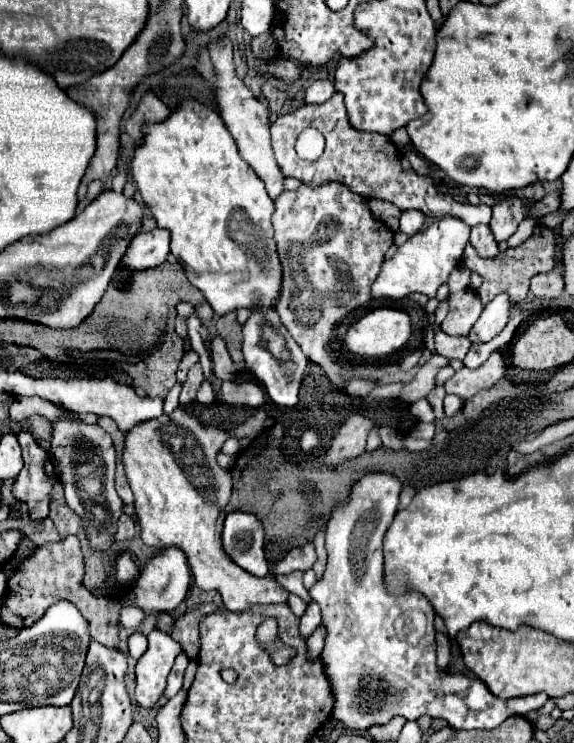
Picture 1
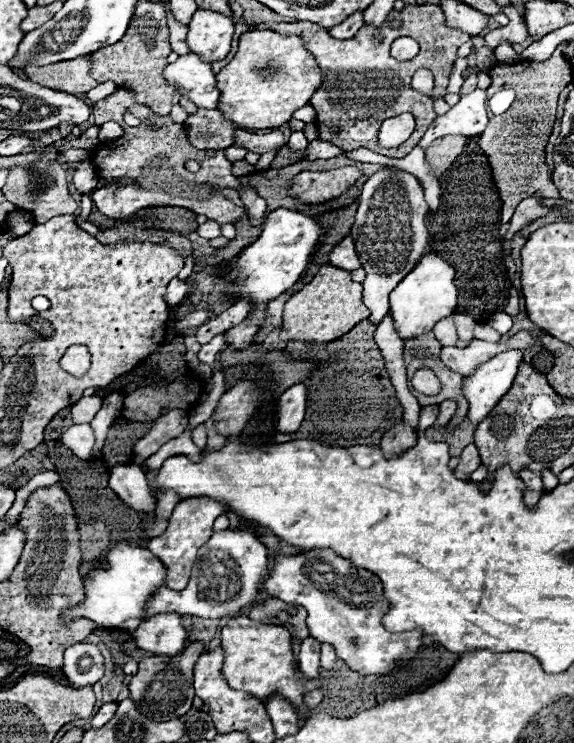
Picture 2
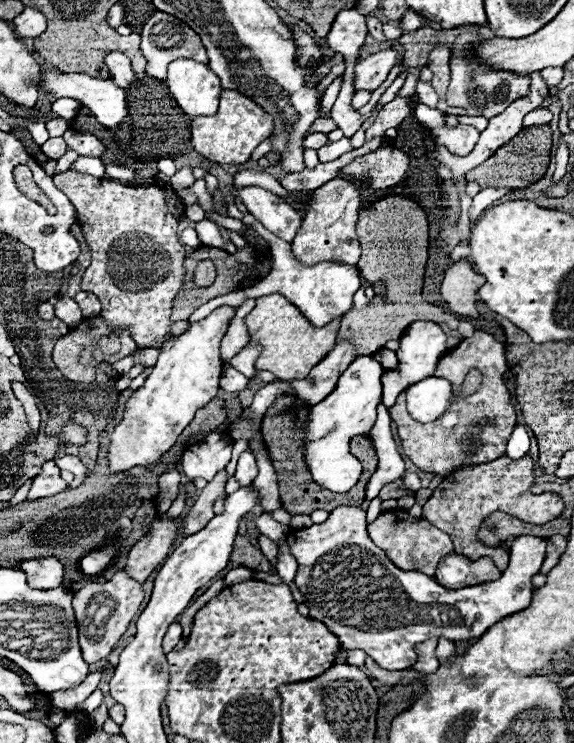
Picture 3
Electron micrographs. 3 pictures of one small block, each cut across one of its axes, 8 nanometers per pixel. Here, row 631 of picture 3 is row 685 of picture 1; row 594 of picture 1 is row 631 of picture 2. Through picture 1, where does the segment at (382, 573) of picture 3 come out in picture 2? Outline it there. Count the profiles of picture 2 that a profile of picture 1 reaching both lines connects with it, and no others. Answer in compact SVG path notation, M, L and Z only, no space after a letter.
M330 548L302 552L294 556L276 556L274 568L264 580L264 590L270 596L294 602L308 610L310 636L334 646L336 656L362 676L388 674L400 664L408 664L422 646L424 632L388 632L382 618L388 612L388 598L376 574L364 568L352 570L354 564L344 560Z

